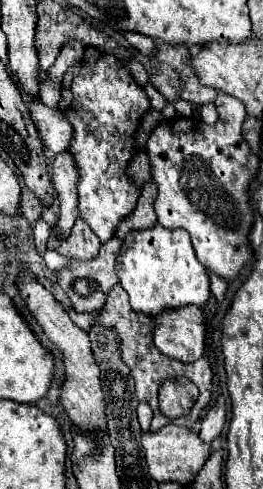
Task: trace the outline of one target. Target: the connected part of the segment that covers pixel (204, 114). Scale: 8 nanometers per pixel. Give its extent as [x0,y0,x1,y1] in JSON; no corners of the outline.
[199,104,219,125]

